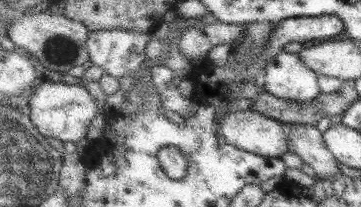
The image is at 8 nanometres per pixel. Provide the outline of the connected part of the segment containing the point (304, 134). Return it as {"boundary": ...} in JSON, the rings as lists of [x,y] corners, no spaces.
{"boundary":[[[294,124],[288,126],[292,151],[316,170],[319,176],[340,173],[340,161],[330,151],[324,133],[316,125]]]}

